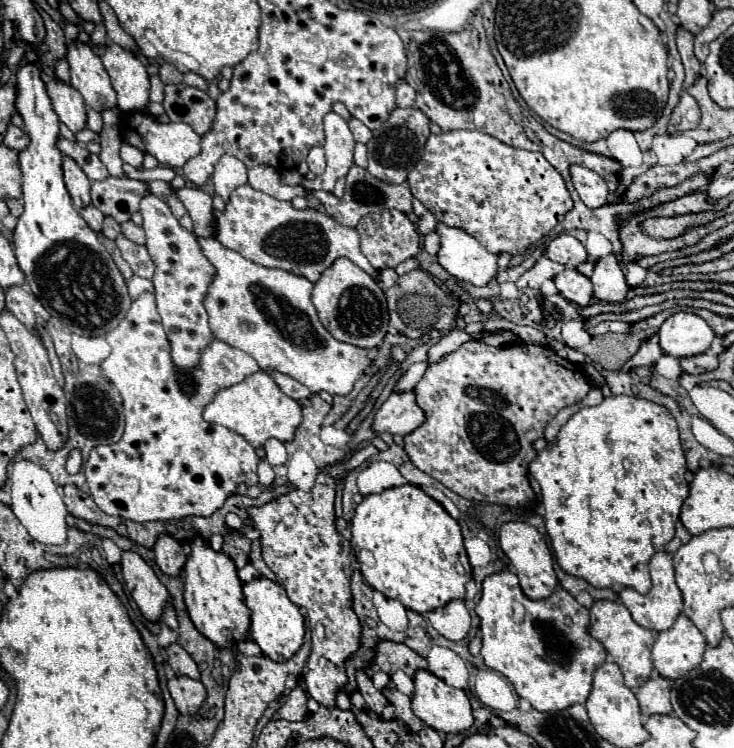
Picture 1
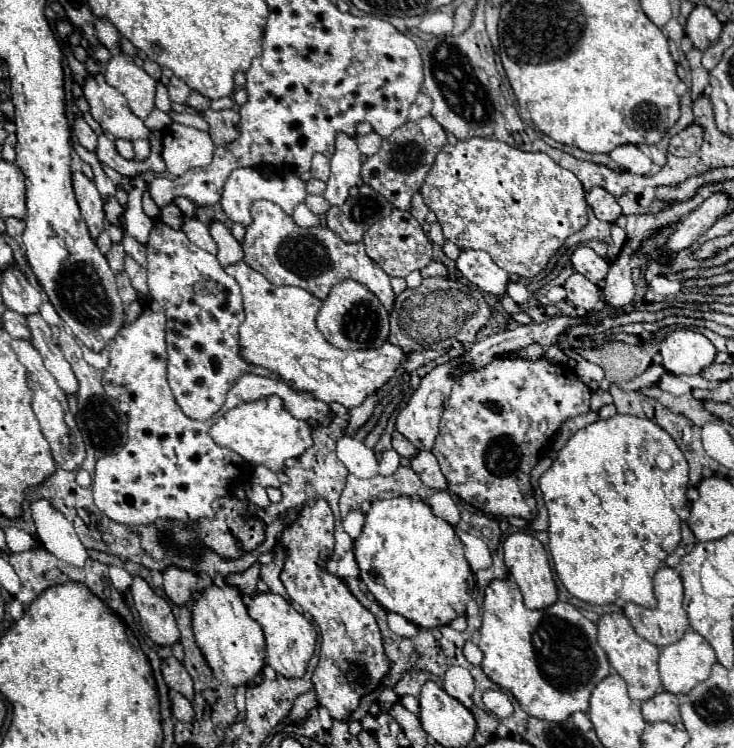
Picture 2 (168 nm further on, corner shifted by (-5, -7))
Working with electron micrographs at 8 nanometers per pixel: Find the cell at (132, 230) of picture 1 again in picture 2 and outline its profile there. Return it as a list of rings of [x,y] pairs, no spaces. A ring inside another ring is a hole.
[[[125,233],[125,237],[123,237],[123,245],[125,245],[125,253],[127,253],[127,255],[131,255],[139,265],[147,267],[147,263],[145,263],[145,255],[147,255],[145,245],[141,245],[135,237],[131,237],[131,235],[127,235],[127,233]]]

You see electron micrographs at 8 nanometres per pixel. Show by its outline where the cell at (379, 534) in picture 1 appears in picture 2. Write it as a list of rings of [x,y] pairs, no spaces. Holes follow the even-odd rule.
[[[393,497],[373,501],[371,509],[365,513],[363,533],[355,539],[353,545],[353,553],[359,563],[361,583],[383,609],[399,613],[411,623],[417,623],[425,629],[449,625],[455,617],[465,615],[465,607],[473,599],[473,573],[463,555],[463,543],[455,527],[437,517],[423,499]]]

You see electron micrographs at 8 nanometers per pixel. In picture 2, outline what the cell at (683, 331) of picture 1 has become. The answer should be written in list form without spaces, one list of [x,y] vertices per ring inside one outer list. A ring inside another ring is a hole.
[[[675,329],[661,341],[663,367],[673,375],[697,375],[715,359],[715,345],[691,329]]]

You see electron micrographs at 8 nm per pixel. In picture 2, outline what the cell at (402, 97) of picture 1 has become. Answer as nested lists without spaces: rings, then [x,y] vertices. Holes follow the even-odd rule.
[[[419,93],[417,101],[411,105],[411,111],[409,111],[409,119],[421,119],[421,117],[427,117],[431,111],[431,99],[423,93]]]

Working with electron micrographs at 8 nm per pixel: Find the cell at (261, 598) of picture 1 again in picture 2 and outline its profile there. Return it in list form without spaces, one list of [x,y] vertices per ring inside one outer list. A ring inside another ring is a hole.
[[[257,593],[249,603],[249,615],[263,627],[267,663],[283,677],[301,677],[315,651],[317,631],[309,619],[305,619],[289,601],[277,593]]]

